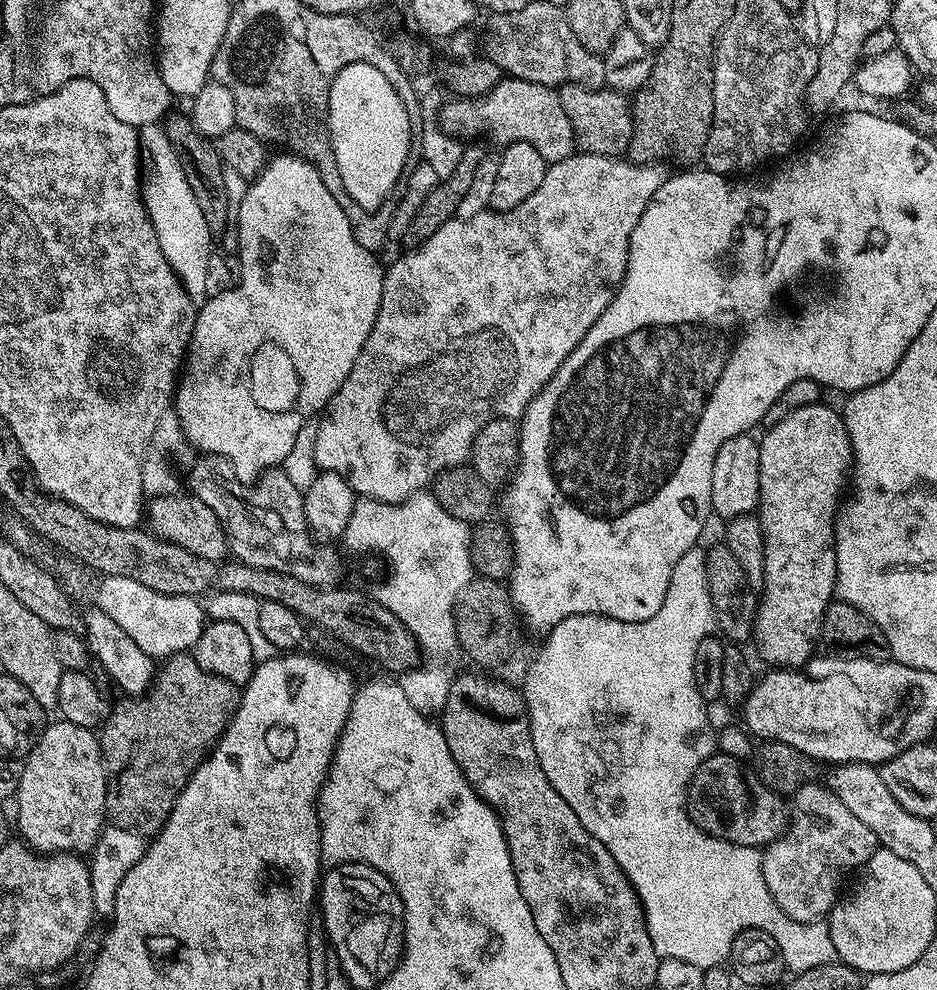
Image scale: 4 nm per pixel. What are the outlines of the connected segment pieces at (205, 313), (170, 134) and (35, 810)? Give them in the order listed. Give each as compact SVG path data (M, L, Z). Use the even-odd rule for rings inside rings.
M280 155L284 156L276 156L273 160L271 157L265 163L264 169L245 187L244 197L235 205L234 228L236 224L236 240L240 243L240 281L236 288L220 292L217 296L209 295L199 305L192 341L188 343L174 393L174 407L185 441L189 445L192 443L197 453L224 457L240 482L255 482L269 468L283 465L286 454L290 454L290 446L294 446L294 438L298 438L298 430L302 430L302 426L313 418L319 417L342 382L346 382L346 374L350 374L358 354L362 354L362 346L366 346L366 338L370 338L370 330L378 318L386 271L385 265L376 261L377 253L366 251L357 242L356 231L352 229L350 218L346 218L346 210L342 210L342 206L338 206L338 198L326 190L326 182L322 182L317 168L303 156Z
M172 110L164 117L162 123L166 138L170 138L170 146L174 146L174 150L182 162L182 170L190 182L190 190L194 190L194 198L198 198L204 228L212 231L213 237L222 235L224 227L227 224L229 227L230 224L230 201L226 194L225 166L223 160L220 159L219 147L209 137L203 136L196 130L191 115L184 113L183 116L182 113Z
M56 718L56 721L49 723L45 727L43 734L37 740L35 746L26 753L22 763L22 782L18 782L18 790L14 797L14 805L16 804L16 820L14 816L14 824L20 827L19 839L27 844L33 852L37 854L55 854L57 852L67 852L69 854L88 854L96 847L96 840L100 836L100 829L105 827L106 813L106 790L108 789L108 781L104 775L104 759L102 758L102 750L100 749L100 737L91 728L83 728L82 726L74 726L74 722L63 718Z

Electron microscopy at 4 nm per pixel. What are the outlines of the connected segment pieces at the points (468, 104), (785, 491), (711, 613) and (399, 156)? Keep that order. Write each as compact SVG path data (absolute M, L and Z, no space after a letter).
M501 78L484 96L471 98L452 98L452 101L440 112L438 123L451 136L480 138L489 136L499 146L507 146L514 142L530 142L547 164L557 164L577 151L576 139L562 110L559 91L555 87L526 82L515 78Z
M821 402L802 406L794 410L786 418L782 418L776 424L767 429L768 433L764 437L759 437L760 445L760 502L758 505L758 519L764 531L764 587L762 589L762 599L756 605L756 622L754 625L754 645L760 651L762 659L768 666L776 668L799 668L808 663L817 651L816 639L821 639L822 633L820 623L824 617L824 612L829 604L833 603L836 591L836 538L834 529L836 527L836 514L842 503L840 491L845 491L850 480L850 469L854 463L852 459L852 443L848 438L848 431L844 426L844 417L839 411L827 408L827 403Z
M697 546L686 550L682 558L678 558L678 564L674 566L674 572L670 574L670 586L666 586L666 598L662 598L662 610L654 614L654 618L646 618L642 622L622 622L621 620L609 620L594 614L582 614L581 616L567 616L558 621L553 628L549 628L543 637L544 645L540 653L532 660L528 673L524 676L524 688L522 687L522 700L526 705L526 715L532 734L532 745L536 751L536 758L540 763L550 786L558 790L558 794L578 814L582 826L591 836L606 848L624 871L624 877L628 879L636 897L644 907L644 921L648 927L648 933L652 944L656 948L656 955L665 960L677 960L678 962L690 962L690 966L698 966L705 970L721 967L727 961L734 938L742 930L757 928L765 932L778 946L780 956L784 960L784 967L789 973L797 974L811 970L816 966L826 966L836 960L834 942L830 942L828 925L824 922L807 924L806 922L794 922L774 902L770 890L766 890L766 878L762 874L760 858L762 855L759 847L747 848L741 844L735 844L729 840L722 840L719 836L710 836L701 830L688 816L686 801L688 799L688 786L696 776L696 771L717 751L718 732L708 721L706 701L702 694L698 694L698 686L694 682L694 654L698 650L698 642L702 642L707 636L713 635L717 627L716 609L712 606L712 599L708 593L706 582L705 549Z
M350 63L333 78L328 91L328 133L339 177L346 182L352 196L368 208L382 202L380 198L388 200L384 192L392 194L395 191L407 167L411 125L404 104L400 102L392 85L379 73L377 67L370 66L369 63Z

